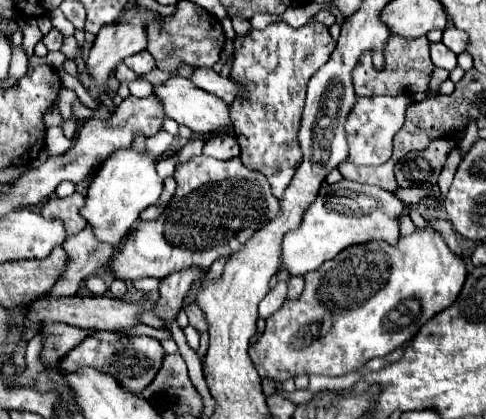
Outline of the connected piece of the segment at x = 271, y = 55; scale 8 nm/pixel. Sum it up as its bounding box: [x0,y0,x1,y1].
[230,20,336,198]

